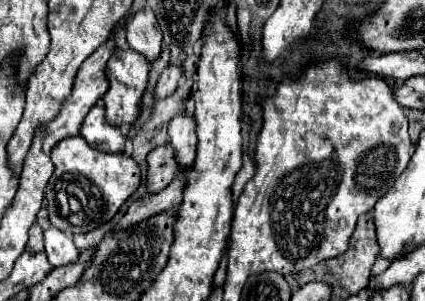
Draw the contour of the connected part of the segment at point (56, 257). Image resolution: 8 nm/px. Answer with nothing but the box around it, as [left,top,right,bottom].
[45,231,79,267]

